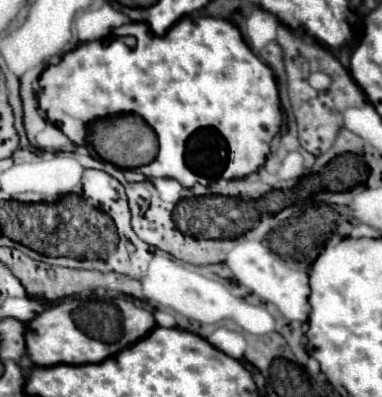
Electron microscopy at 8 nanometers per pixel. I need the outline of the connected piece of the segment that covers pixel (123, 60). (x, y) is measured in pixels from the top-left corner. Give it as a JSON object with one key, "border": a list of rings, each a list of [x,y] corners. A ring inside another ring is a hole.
{"border":[[[185,16],[167,32],[167,36],[151,34],[151,28],[145,22],[125,24],[115,28],[111,36],[103,40],[85,42],[67,52],[59,64],[49,66],[41,74],[39,84],[43,88],[39,94],[39,106],[47,110],[49,122],[57,126],[73,144],[87,146],[91,156],[97,154],[87,142],[87,124],[115,114],[141,116],[157,132],[159,154],[153,164],[141,166],[137,172],[145,174],[147,178],[173,178],[185,188],[193,188],[195,184],[207,186],[219,178],[235,180],[255,174],[265,164],[269,144],[281,130],[283,122],[273,70],[251,52],[235,24],[211,16]],[[123,36],[135,36],[137,48],[127,48],[121,40]]]}

